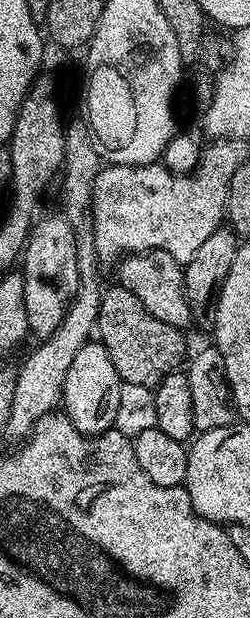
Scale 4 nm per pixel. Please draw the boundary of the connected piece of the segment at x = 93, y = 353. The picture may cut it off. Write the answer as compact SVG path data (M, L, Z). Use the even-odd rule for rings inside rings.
M98 340L87 341L74 356L73 363L65 375L61 405L67 418L85 437L105 433L108 429L115 428L120 396L121 382L109 359L109 351L105 351L105 347Z

